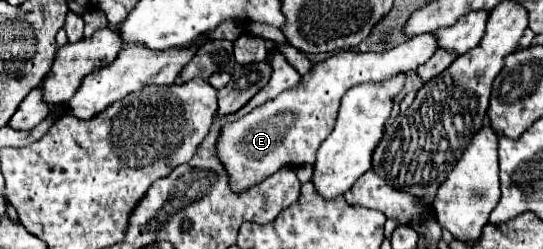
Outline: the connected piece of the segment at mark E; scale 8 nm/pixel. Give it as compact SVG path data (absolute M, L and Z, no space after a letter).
M426 32L382 54L352 50L332 52L326 60L314 64L314 68L302 76L302 82L298 86L282 92L278 98L224 126L222 138L218 142L218 156L222 162L226 162L234 190L244 190L246 186L252 186L254 182L274 174L282 166L296 168L302 164L312 164L318 146L334 128L340 100L350 88L366 82L386 82L394 74L416 70L436 50L438 38Z

